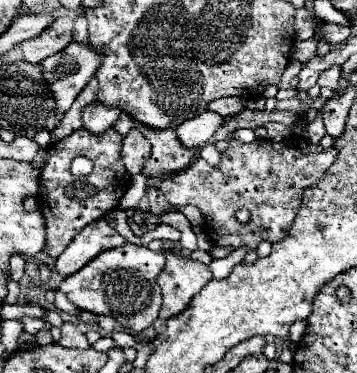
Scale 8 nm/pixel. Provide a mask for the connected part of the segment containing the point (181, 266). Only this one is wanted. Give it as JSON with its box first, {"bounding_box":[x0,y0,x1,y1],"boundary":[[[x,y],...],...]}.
{"bounding_box":[144,239,212,333],"boundary":[[[154,239],[154,241],[144,246],[152,249],[152,251],[160,251],[160,253],[166,255],[166,267],[164,267],[164,271],[156,279],[156,283],[162,289],[162,307],[160,307],[158,319],[154,321],[154,329],[156,329],[156,333],[162,333],[164,331],[164,325],[166,325],[166,319],[178,315],[180,311],[184,311],[186,305],[190,303],[190,299],[212,279],[212,273],[210,273],[210,269],[204,263],[192,261],[190,257],[184,257],[182,255],[182,247],[180,247],[178,241],[174,243],[172,249],[164,249],[164,241],[162,239]]]}

